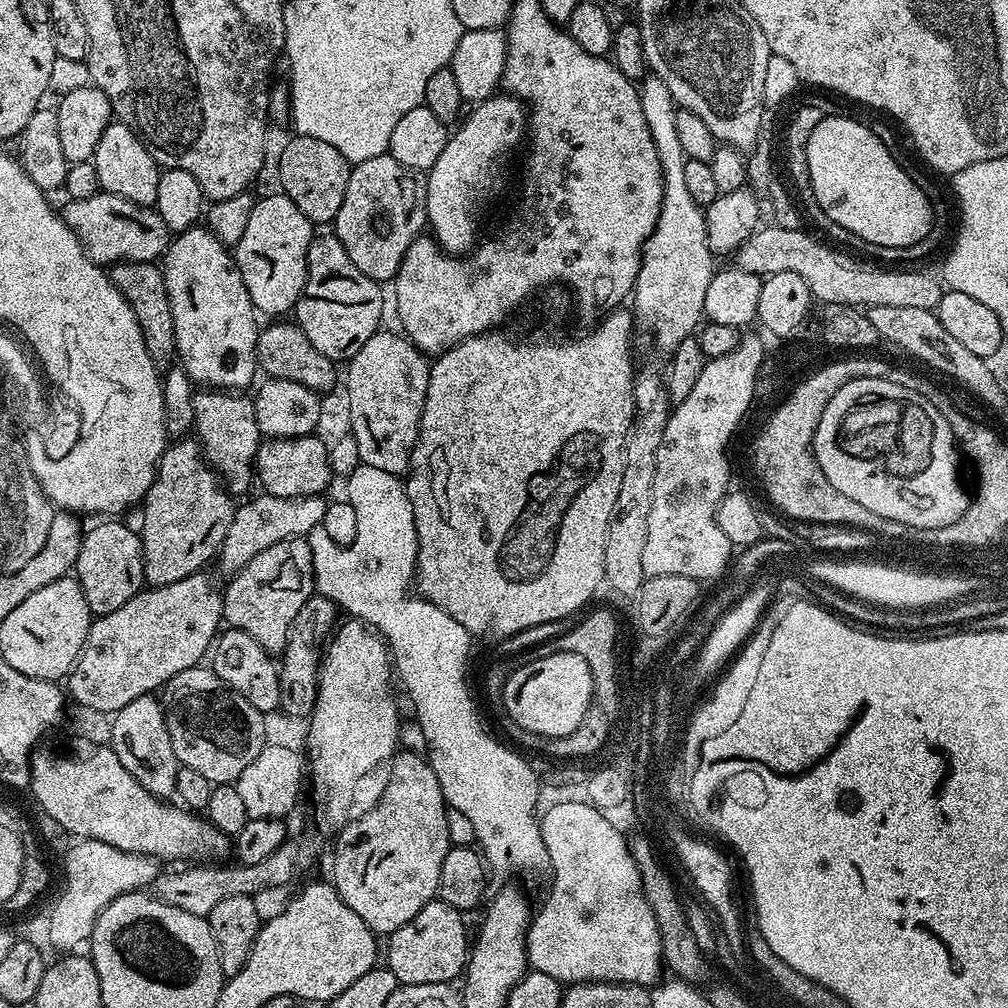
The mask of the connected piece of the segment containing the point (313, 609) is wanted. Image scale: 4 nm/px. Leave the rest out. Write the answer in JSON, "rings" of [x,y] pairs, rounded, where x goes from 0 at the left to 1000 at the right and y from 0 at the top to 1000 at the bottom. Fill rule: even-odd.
{"rings":[[[311,589],[292,609],[292,617],[288,621],[286,636],[276,655],[278,668],[278,700],[277,705],[286,710],[305,712],[313,699],[313,682],[317,679],[317,660],[321,653],[323,640],[334,622],[333,607],[335,601],[327,593]]]}

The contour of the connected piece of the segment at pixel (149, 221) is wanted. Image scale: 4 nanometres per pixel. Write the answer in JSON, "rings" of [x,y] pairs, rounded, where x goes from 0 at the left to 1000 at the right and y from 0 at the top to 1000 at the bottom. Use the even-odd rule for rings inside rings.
{"rings":[[[105,189],[94,190],[89,196],[67,198],[62,206],[62,213],[67,227],[83,241],[83,248],[90,258],[100,264],[110,264],[120,260],[129,262],[150,262],[158,259],[166,250],[169,241],[169,231],[165,220],[155,210],[154,205],[134,202],[117,192]]]}

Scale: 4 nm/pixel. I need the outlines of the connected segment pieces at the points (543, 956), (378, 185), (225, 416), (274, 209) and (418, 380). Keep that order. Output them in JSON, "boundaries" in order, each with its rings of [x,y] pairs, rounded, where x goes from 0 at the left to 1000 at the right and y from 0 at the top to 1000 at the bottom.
{"boundaries":[[[[556,794],[548,798],[544,803],[539,803],[535,811],[536,826],[540,842],[544,845],[543,856],[548,857],[548,882],[540,893],[540,898],[531,902],[527,917],[524,918],[524,930],[522,931],[522,942],[524,943],[524,954],[529,964],[546,966],[546,970],[556,973],[557,977],[566,978],[568,976],[638,976],[647,978],[656,971],[657,949],[655,946],[655,928],[653,927],[653,915],[649,911],[649,903],[645,903],[645,895],[641,895],[641,887],[637,883],[635,865],[627,850],[627,842],[624,834],[619,834],[619,829],[602,813],[600,807],[587,798],[575,794]]],[[[387,153],[363,157],[363,161],[349,164],[347,181],[343,181],[343,196],[339,196],[339,204],[335,207],[331,219],[331,233],[339,240],[339,244],[343,244],[347,260],[351,260],[351,264],[355,264],[355,268],[359,268],[363,276],[374,280],[392,279],[403,248],[407,248],[414,234],[423,226],[425,214],[422,180],[422,176],[414,168],[399,165],[399,161],[395,161]]],[[[194,387],[190,391],[194,412],[193,436],[198,438],[203,454],[222,483],[234,494],[241,493],[241,488],[252,480],[254,448],[260,439],[252,411],[253,396],[249,392],[242,392],[246,391],[239,391],[234,387]]],[[[271,189],[271,194],[262,194],[255,197],[248,208],[248,217],[240,236],[232,243],[232,257],[234,267],[240,272],[240,280],[244,280],[244,288],[248,292],[248,300],[254,306],[255,311],[262,310],[266,315],[278,315],[281,310],[289,311],[304,284],[306,275],[306,249],[312,233],[312,223],[288,200],[288,196],[281,190]]],[[[374,327],[367,339],[344,358],[345,417],[349,420],[347,431],[355,438],[358,460],[400,473],[417,430],[427,361],[404,333],[381,328]]]]}

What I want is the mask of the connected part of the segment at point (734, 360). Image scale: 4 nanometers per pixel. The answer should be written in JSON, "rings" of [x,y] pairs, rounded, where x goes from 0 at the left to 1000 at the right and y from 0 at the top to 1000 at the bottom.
{"rings":[[[735,332],[734,342],[728,347],[724,347],[722,351],[716,351],[716,355],[708,355],[699,360],[696,371],[692,371],[685,391],[681,391],[681,395],[677,395],[677,399],[664,408],[661,427],[657,431],[657,442],[653,442],[653,454],[649,462],[649,482],[647,483],[645,502],[643,503],[641,546],[637,546],[637,565],[640,572],[656,571],[657,569],[677,569],[677,573],[688,573],[695,577],[701,577],[701,575],[712,574],[727,559],[728,549],[726,550],[726,548],[728,548],[728,542],[724,538],[724,534],[720,534],[720,530],[716,530],[716,522],[712,522],[710,504],[713,502],[715,494],[722,491],[724,487],[724,481],[722,481],[722,439],[725,438],[726,432],[730,429],[730,424],[737,419],[738,412],[741,411],[742,404],[746,401],[746,396],[751,396],[750,373],[753,372],[754,364],[757,363],[759,356],[760,350],[758,350],[757,339],[750,333]]]}

